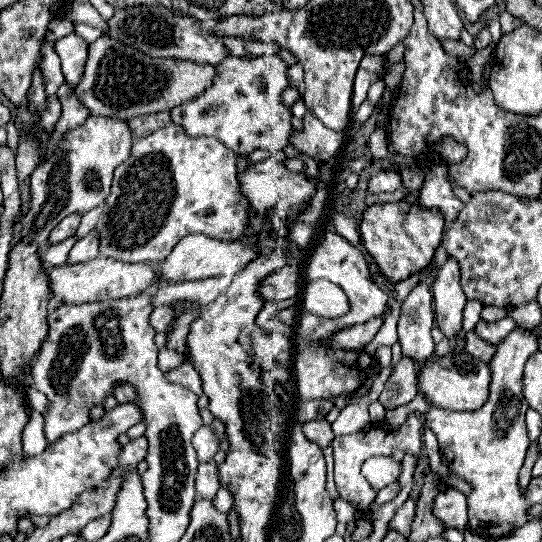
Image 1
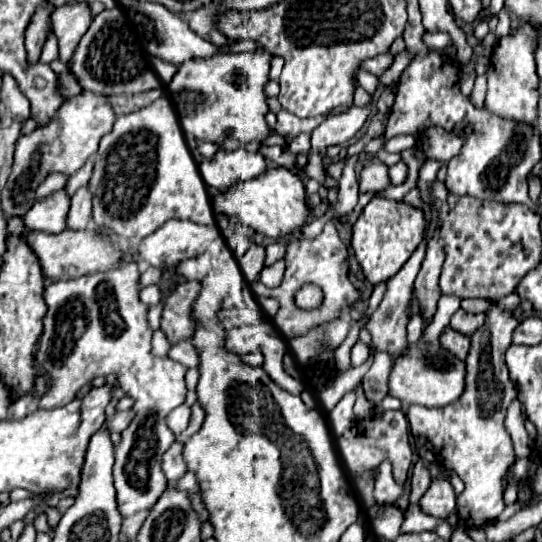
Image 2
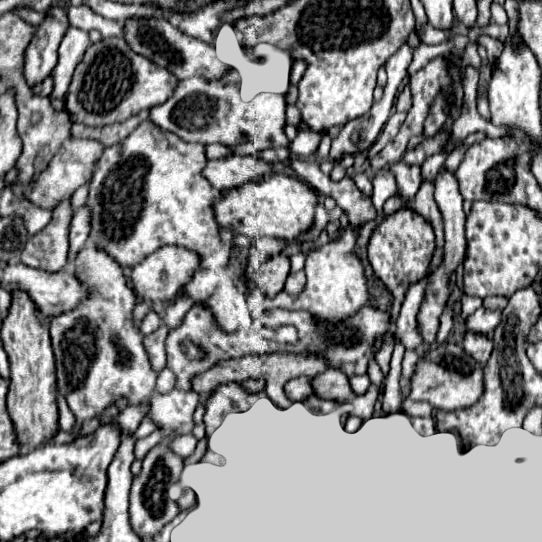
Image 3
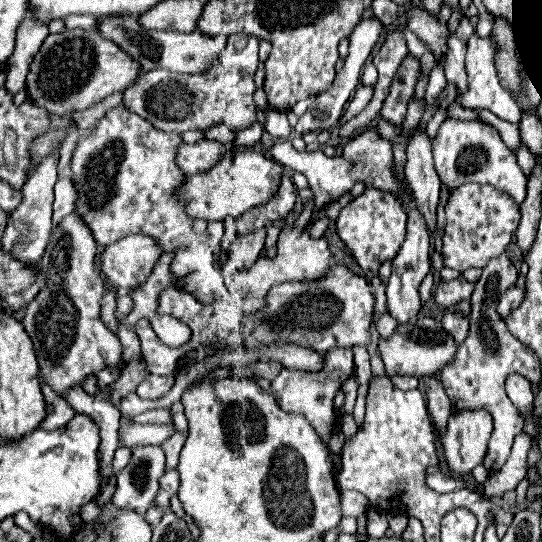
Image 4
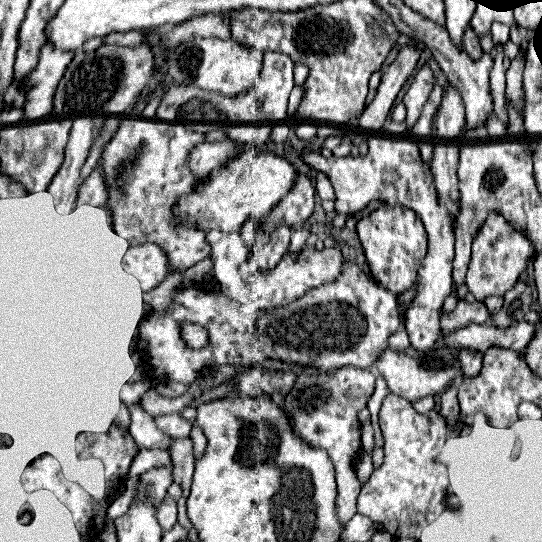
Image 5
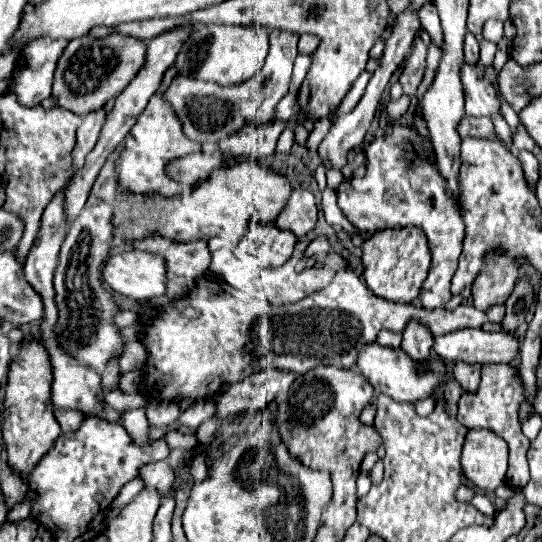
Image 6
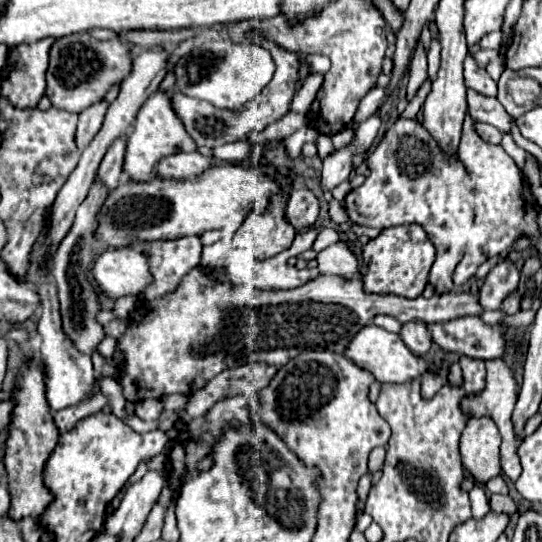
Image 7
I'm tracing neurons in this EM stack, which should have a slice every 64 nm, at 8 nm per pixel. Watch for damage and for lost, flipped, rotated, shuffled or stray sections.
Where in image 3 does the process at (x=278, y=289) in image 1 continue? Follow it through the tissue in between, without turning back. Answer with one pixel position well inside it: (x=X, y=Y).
(x=273, y=275)

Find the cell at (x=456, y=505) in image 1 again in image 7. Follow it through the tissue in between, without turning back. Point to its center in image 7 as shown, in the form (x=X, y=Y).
(x=480, y=444)

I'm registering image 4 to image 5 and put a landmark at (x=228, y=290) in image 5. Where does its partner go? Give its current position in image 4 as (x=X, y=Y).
(x=207, y=282)

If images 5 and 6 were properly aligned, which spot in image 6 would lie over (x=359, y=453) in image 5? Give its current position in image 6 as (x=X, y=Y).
(x=358, y=457)

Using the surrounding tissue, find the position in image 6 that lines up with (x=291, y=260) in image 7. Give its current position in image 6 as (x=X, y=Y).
(x=296, y=264)

